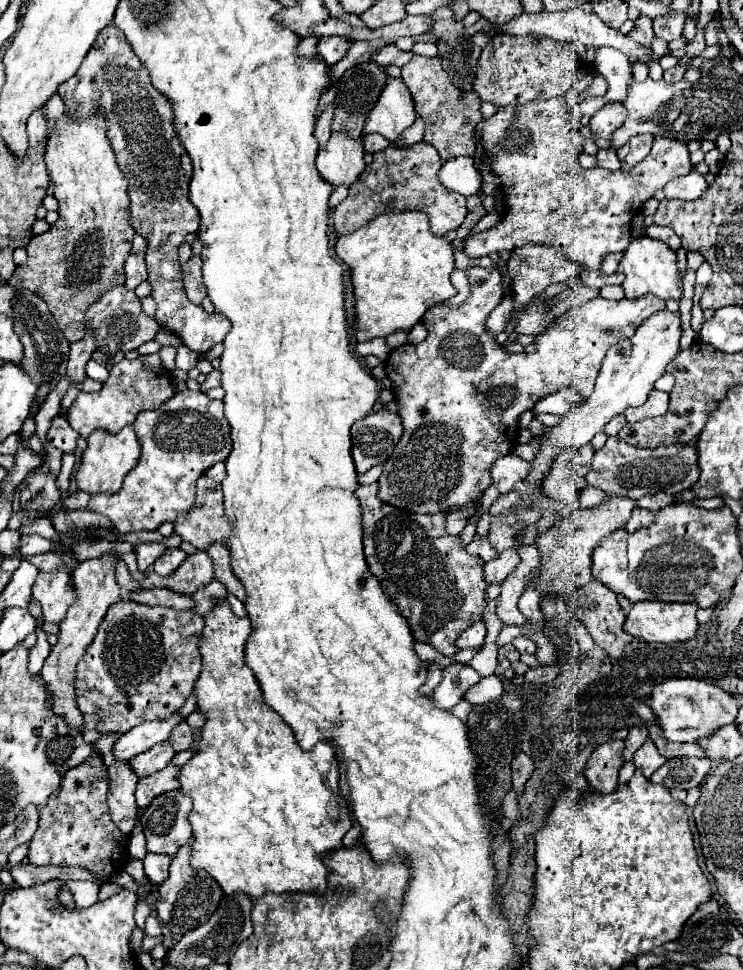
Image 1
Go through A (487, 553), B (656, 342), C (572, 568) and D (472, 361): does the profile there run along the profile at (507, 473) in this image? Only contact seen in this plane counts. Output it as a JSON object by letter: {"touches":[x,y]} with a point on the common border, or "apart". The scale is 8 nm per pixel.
{"A":"apart","B":{"touches":[529,471]},"C":"apart","D":{"touches":[493,463]}}

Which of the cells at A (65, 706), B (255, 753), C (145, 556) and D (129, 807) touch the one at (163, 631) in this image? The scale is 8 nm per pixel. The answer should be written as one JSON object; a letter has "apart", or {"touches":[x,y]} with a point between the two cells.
{"A":{"touches":[82,658]},"B":{"touches":[200,653]},"C":"apart","D":{"touches":[111,733]}}

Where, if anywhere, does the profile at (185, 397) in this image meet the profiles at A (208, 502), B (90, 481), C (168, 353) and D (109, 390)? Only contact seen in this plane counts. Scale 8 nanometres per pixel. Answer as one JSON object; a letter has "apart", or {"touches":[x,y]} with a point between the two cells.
{"A":{"touches":[194,499]},"B":{"touches":[130,470]},"C":"apart","D":{"touches":[152,408]}}

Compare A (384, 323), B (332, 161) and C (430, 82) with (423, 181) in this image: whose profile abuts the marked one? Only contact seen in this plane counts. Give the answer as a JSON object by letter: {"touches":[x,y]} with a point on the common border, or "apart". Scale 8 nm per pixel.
{"A":{"touches":[398,211]},"B":{"touches":[358,176]},"C":{"touches":[435,148]}}

